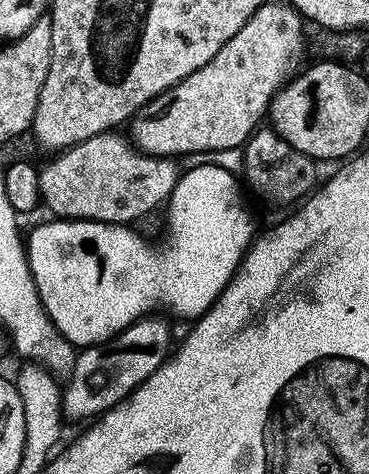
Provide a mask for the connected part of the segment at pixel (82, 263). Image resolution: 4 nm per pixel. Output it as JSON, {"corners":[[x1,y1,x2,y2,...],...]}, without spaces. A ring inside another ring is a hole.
{"corners":[[194,166,190,171,183,173,174,185,174,191,170,193,168,207,170,206,170,235,166,238,166,247,157,250,154,246,149,246,138,234,133,234,133,229,122,224,111,224,108,222,83,222,81,220,50,220,54,222,42,222,34,231,30,238,25,239,26,258,30,265,31,276,34,277,34,284,38,289,39,300,42,302,42,309,50,318,51,324,63,335,75,348,89,348,99,344,105,344,111,338,118,337,122,330,126,330,137,322,139,318,149,315,153,306,163,306,166,310,171,310,174,314,179,314,182,318,197,320,205,314,206,310,215,300,222,296,222,289,230,283,230,279,239,270,242,258,250,249,250,243,255,237,256,231,250,223,250,214,242,207,242,198,238,195,238,182,222,166]]}

